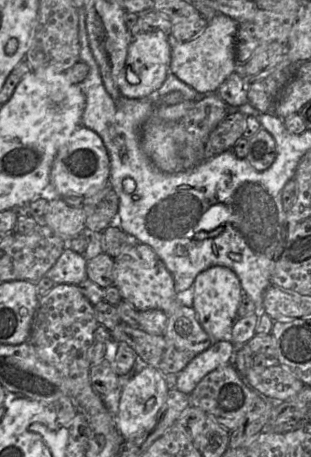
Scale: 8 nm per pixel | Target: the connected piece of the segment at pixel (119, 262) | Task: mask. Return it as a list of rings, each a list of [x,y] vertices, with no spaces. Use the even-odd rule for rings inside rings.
[[[143,243],[127,246],[122,253],[114,258],[114,286],[116,286],[121,294],[122,300],[129,302],[139,312],[158,309],[169,314],[178,306],[177,291],[172,274],[168,271],[157,254]]]

